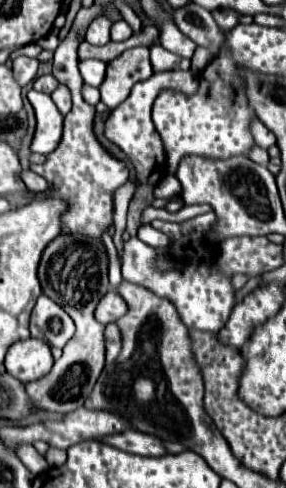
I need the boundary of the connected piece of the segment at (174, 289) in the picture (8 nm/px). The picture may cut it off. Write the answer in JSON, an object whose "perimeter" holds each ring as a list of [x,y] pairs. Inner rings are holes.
{"perimeter":[[[206,212],[202,216],[184,220],[182,224],[152,220],[152,226],[156,230],[162,230],[170,238],[170,244],[166,248],[152,248],[148,244],[140,242],[138,238],[130,238],[124,244],[124,256],[122,256],[122,276],[124,276],[124,280],[128,280],[132,284],[138,284],[138,286],[144,286],[160,298],[168,298],[176,306],[184,326],[190,328],[190,330],[218,332],[226,324],[226,320],[228,320],[228,316],[230,316],[230,312],[236,304],[236,292],[234,292],[234,286],[232,286],[232,278],[228,274],[224,274],[222,270],[218,270],[218,266],[216,266],[216,246],[208,242],[208,234],[216,226],[216,222],[218,222],[218,216],[214,212]],[[160,260],[166,260],[172,266],[166,268],[166,270],[160,270],[160,266],[158,266]]]}

